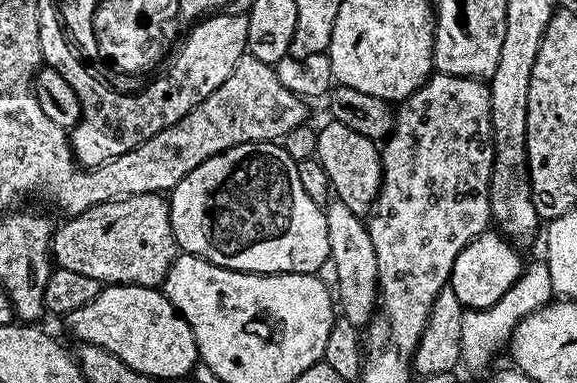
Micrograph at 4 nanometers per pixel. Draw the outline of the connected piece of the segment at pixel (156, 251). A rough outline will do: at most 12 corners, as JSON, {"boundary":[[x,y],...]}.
{"boundary":[[157,192],[62,222],[54,267],[159,288],[177,255]]}

